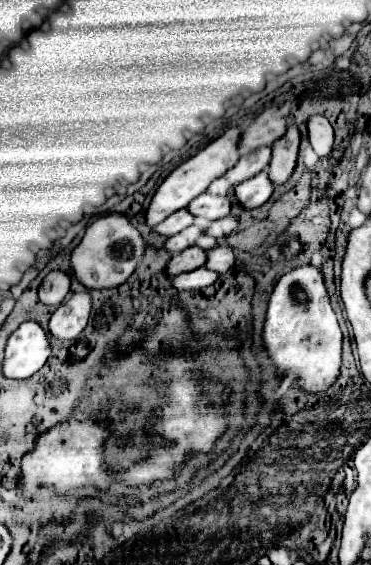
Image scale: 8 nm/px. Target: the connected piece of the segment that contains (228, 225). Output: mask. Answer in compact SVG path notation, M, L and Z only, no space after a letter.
M227 215L227 217L219 219L219 221L211 221L211 223L207 225L205 235L211 235L211 237L225 237L225 235L229 235L231 231L235 231L235 227L237 227L237 219L231 217L231 215Z

